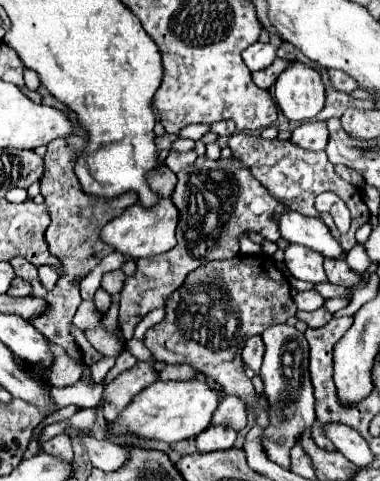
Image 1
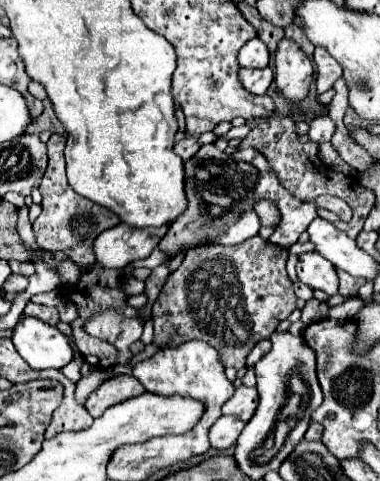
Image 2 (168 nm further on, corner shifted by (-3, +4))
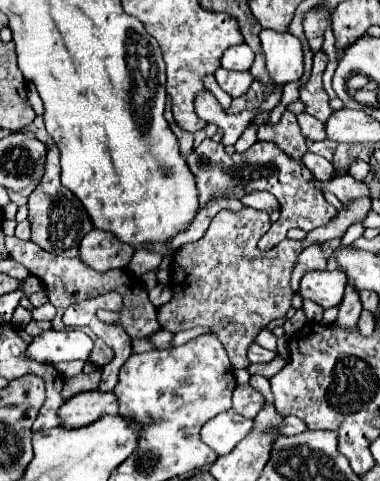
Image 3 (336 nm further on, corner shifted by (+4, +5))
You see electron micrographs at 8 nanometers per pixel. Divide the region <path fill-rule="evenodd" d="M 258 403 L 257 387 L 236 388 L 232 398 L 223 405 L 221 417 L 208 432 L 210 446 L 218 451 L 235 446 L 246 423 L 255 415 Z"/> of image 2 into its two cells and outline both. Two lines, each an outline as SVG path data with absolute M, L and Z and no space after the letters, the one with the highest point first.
M242 385L236 388L232 398L225 402L222 407L222 415L238 416L247 423L255 415L258 403L257 387Z
M221 415L208 432L210 446L218 451L235 446L245 425L238 416Z

